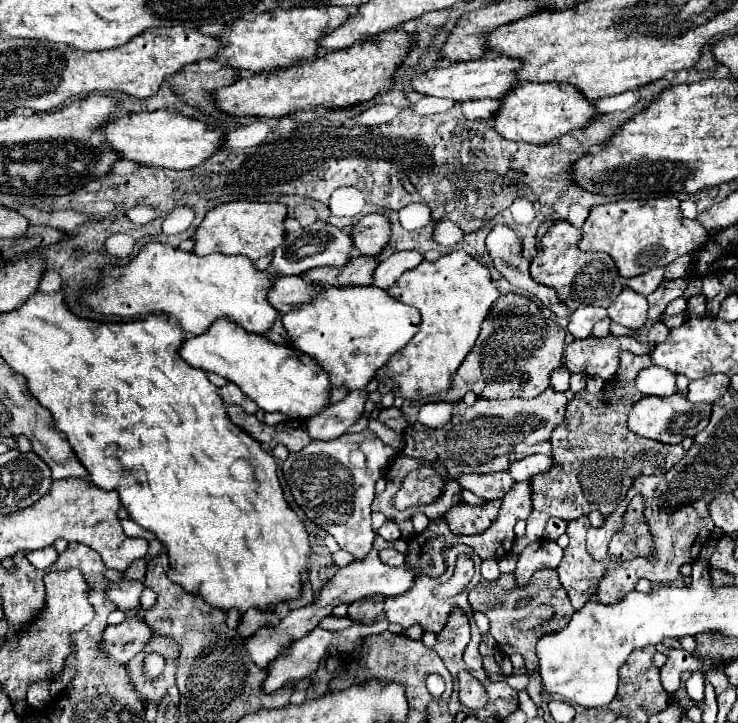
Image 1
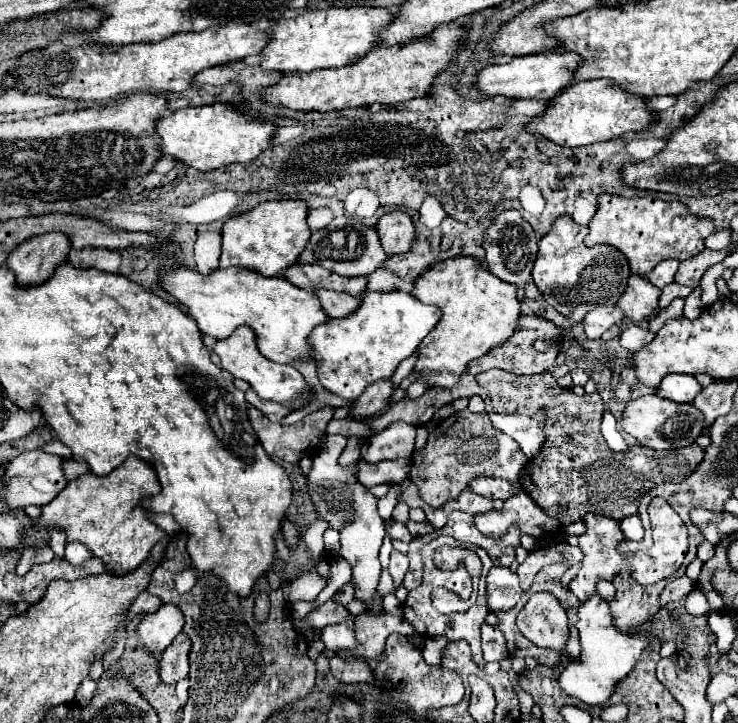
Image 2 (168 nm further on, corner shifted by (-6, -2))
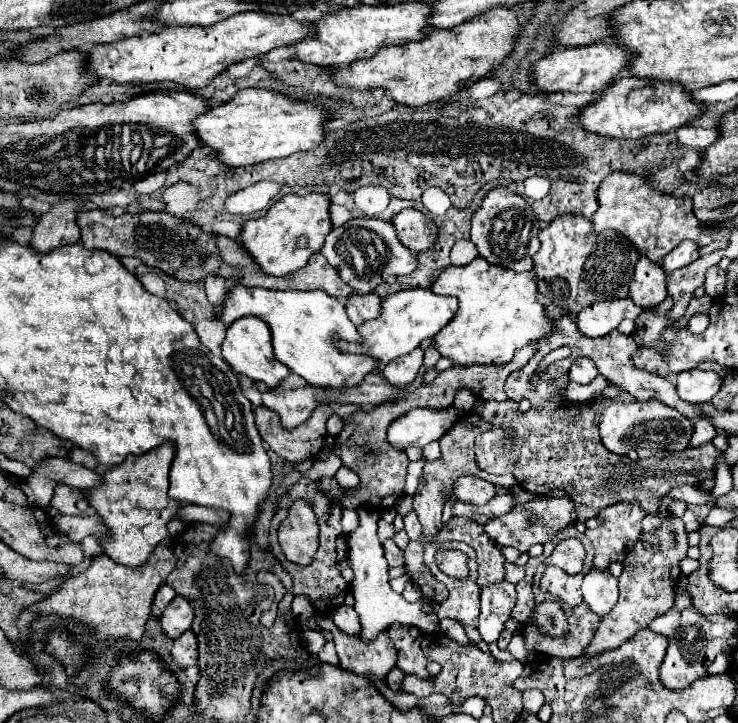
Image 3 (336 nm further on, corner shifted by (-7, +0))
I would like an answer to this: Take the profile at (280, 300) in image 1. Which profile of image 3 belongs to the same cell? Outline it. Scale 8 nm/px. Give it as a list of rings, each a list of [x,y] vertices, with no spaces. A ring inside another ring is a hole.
[[[353,293],[353,295],[347,299],[345,311],[347,311],[347,317],[349,317],[355,325],[361,325],[361,323],[365,323],[365,321],[371,321],[371,319],[379,317],[381,297],[379,297],[377,293],[365,293],[365,295]]]

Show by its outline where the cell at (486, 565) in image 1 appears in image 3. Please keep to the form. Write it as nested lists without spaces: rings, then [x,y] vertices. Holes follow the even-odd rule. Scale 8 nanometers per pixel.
[[[499,581],[495,585],[487,585],[487,589],[481,589],[481,615],[477,631],[483,641],[493,643],[499,639],[503,623],[511,617],[515,607],[515,595],[515,585],[509,581]]]

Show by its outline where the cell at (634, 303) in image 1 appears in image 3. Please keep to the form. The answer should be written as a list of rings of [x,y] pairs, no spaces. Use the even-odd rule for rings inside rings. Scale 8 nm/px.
[[[641,257],[635,265],[635,275],[629,285],[629,299],[641,309],[655,307],[667,297],[667,277],[659,267],[659,263],[649,261],[647,257]]]

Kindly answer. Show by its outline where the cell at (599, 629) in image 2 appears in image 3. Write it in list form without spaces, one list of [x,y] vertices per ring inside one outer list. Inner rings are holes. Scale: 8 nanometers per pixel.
[[[591,569],[583,579],[583,601],[597,617],[605,617],[617,603],[617,579],[609,569]]]

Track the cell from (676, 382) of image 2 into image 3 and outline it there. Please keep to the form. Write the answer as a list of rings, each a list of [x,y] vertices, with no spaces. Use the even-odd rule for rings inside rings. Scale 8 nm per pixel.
[[[689,369],[677,375],[677,393],[683,401],[691,405],[707,403],[721,387],[721,377],[713,371]]]

